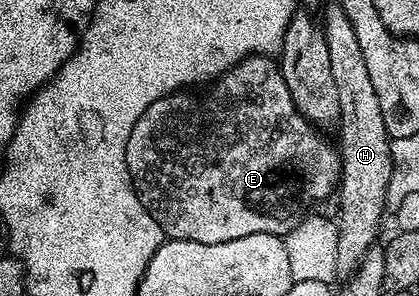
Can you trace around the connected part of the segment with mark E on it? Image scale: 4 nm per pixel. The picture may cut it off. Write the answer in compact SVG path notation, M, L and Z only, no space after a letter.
M247 56L239 60L232 68L223 73L209 86L205 92L195 96L195 91L181 90L171 96L158 98L158 102L150 102L146 106L146 114L134 122L134 130L130 130L130 142L126 142L126 166L130 170L132 189L138 194L142 206L156 219L158 226L170 240L186 242L202 242L217 244L230 242L234 238L246 238L250 234L274 234L285 237L304 221L304 217L313 211L319 200L337 191L340 183L340 154L335 143L332 144L323 136L321 129L308 121L294 106L294 98L290 98L290 90L286 90L286 82L280 73L279 63L271 56Z

